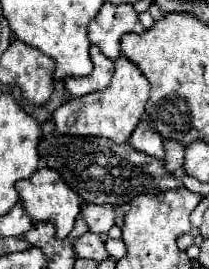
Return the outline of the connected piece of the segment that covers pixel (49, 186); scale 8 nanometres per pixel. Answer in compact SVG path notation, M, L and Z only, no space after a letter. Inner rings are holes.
M43 167L43 169L35 171L33 177L21 179L17 183L17 189L19 189L21 203L23 203L23 207L27 209L29 217L33 221L51 221L51 223L55 223L59 239L65 239L71 233L75 217L79 215L79 195L71 187L67 187L63 177L55 169Z

